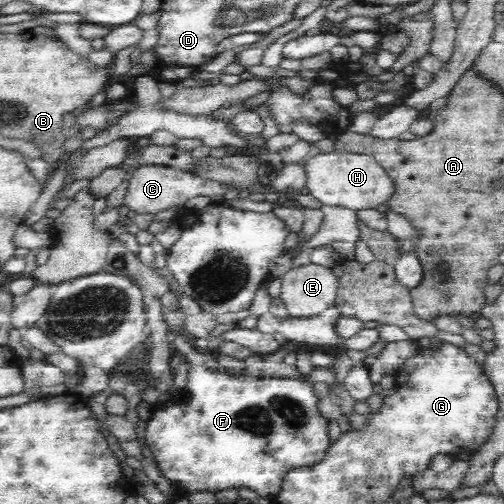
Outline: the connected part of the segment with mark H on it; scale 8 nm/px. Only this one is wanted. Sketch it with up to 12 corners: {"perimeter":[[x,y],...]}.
{"perimeter":[[334,149],[301,161],[323,205],[381,208],[391,180],[371,154]]}

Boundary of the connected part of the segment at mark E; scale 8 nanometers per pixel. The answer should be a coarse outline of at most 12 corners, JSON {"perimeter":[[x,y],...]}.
{"perimeter":[[309,263],[281,276],[279,298],[292,318],[335,306],[338,279]]}

